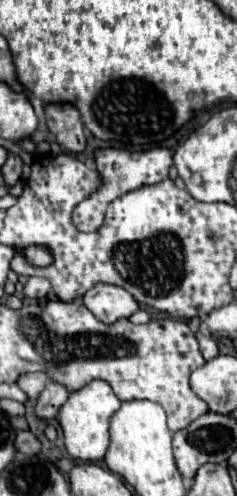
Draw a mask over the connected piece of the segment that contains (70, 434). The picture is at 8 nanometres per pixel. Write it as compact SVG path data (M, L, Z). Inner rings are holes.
M91 381L83 389L69 395L67 403L59 411L59 425L65 435L65 449L73 459L101 461L109 449L109 419L117 413L121 401L105 381Z

